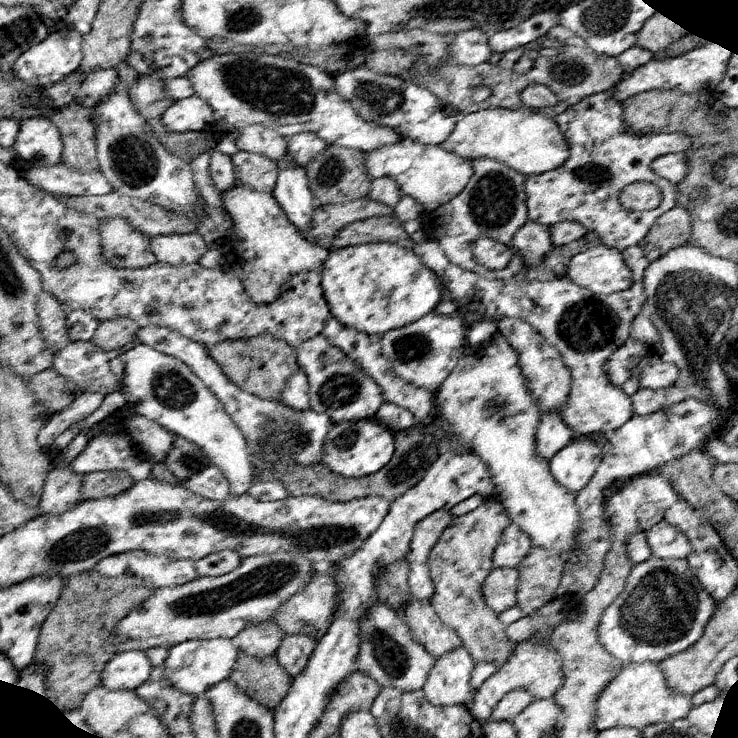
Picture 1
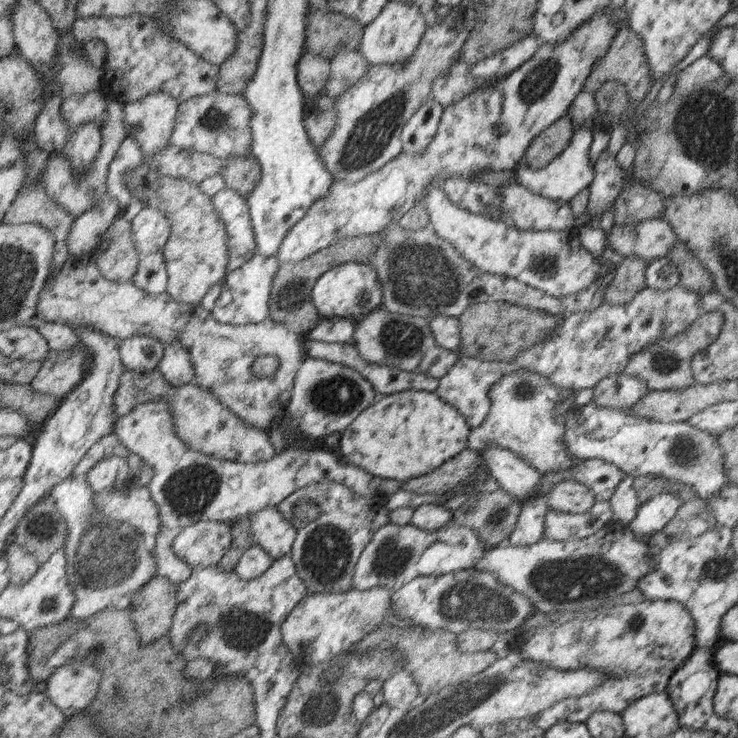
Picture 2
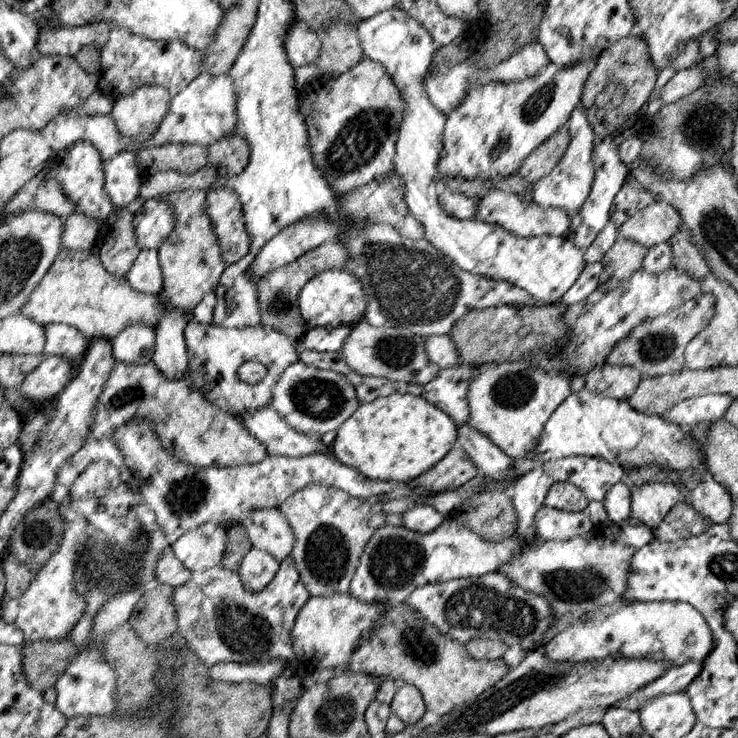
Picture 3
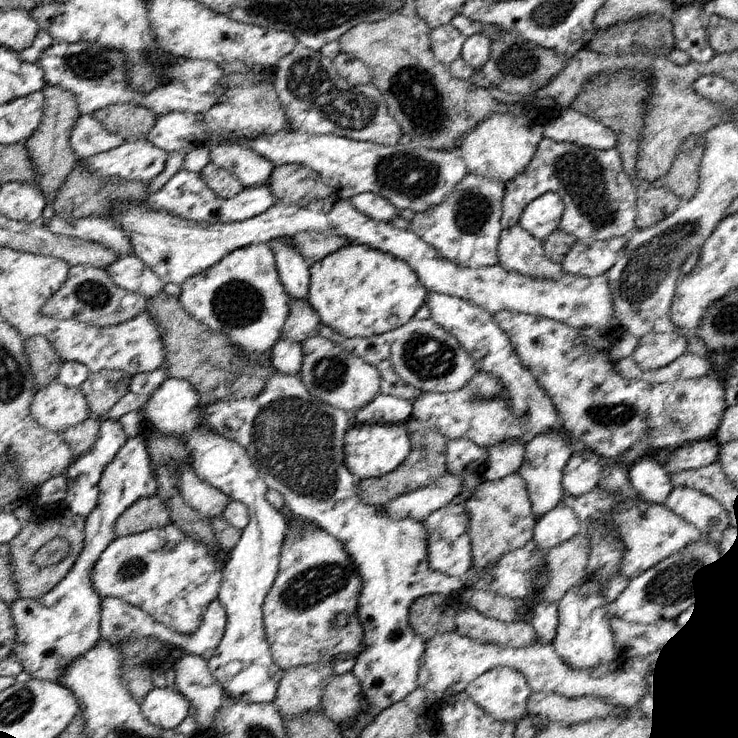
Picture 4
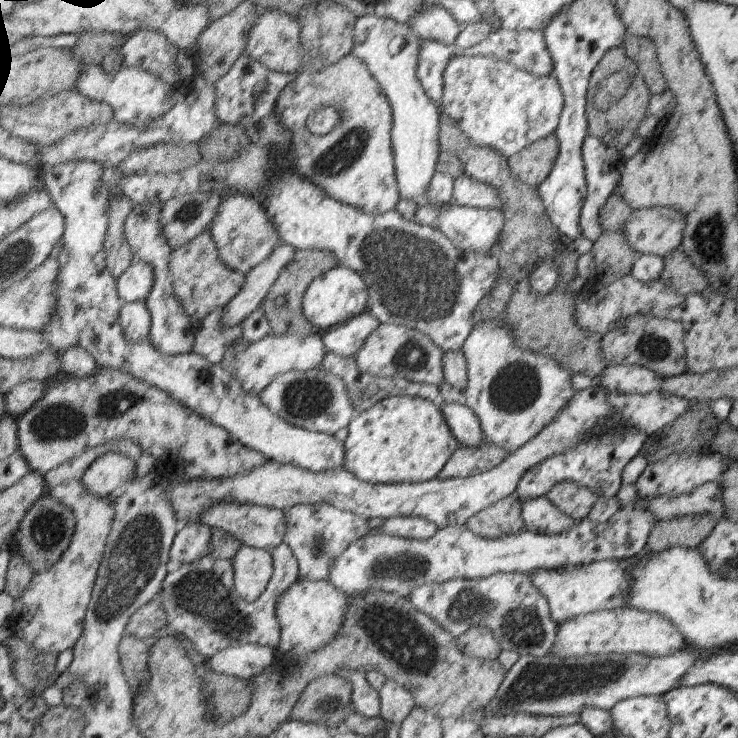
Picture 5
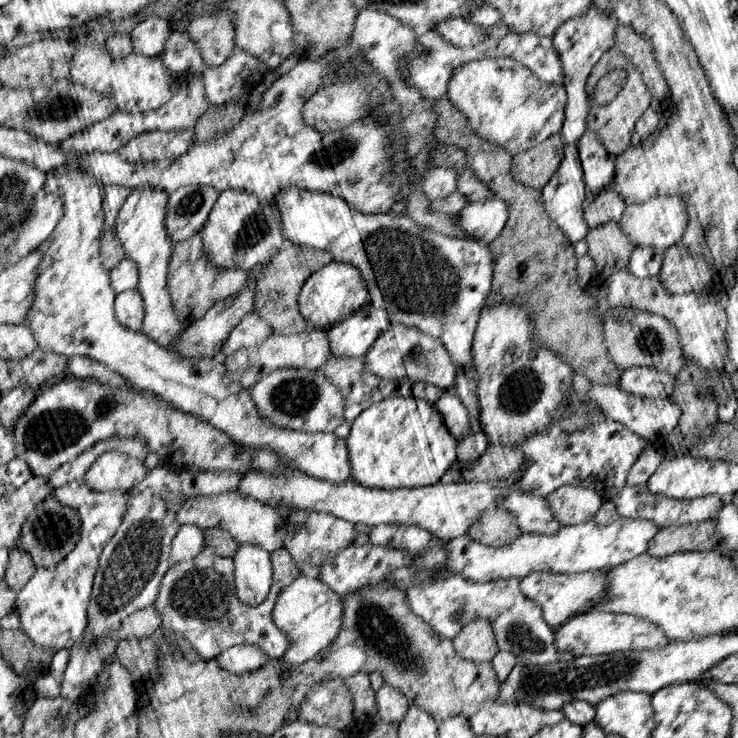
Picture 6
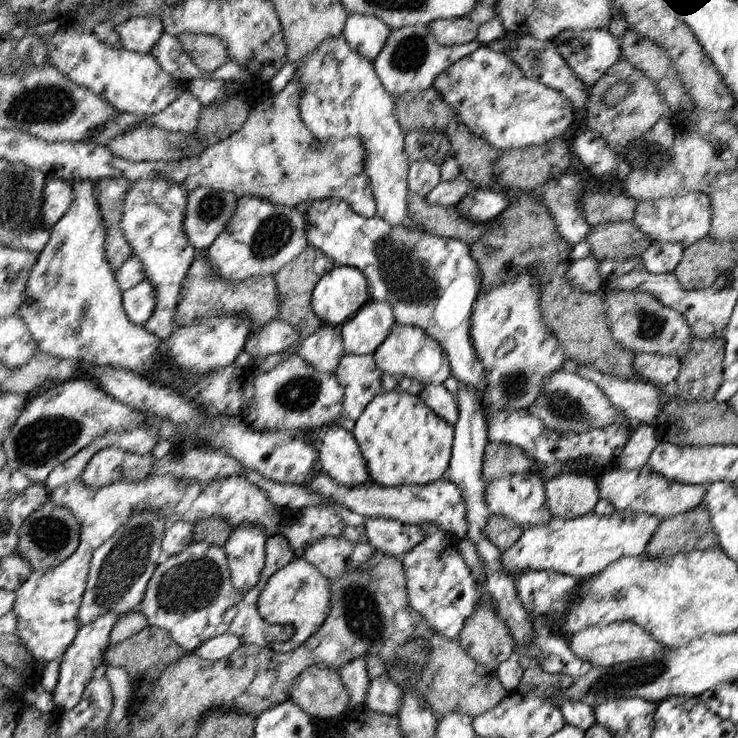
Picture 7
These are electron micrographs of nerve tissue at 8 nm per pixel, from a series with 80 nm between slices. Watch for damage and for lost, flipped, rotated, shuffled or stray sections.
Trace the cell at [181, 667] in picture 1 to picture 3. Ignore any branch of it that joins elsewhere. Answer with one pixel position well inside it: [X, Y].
[549, 266]

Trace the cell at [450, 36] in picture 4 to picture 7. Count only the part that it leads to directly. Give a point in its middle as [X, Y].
[385, 697]

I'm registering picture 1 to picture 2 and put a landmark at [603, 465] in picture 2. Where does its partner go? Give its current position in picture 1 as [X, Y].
[212, 190]

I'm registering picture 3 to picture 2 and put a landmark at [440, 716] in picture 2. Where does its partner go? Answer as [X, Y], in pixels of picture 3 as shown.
[453, 729]

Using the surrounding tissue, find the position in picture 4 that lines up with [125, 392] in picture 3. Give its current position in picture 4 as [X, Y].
[608, 419]

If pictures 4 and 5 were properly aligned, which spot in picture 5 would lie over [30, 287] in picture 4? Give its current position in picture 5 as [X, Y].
[716, 337]

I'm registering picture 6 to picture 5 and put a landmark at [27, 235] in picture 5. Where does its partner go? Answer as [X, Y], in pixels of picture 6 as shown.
[21, 229]

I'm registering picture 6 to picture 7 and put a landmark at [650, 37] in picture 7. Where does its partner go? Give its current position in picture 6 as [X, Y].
[636, 26]

